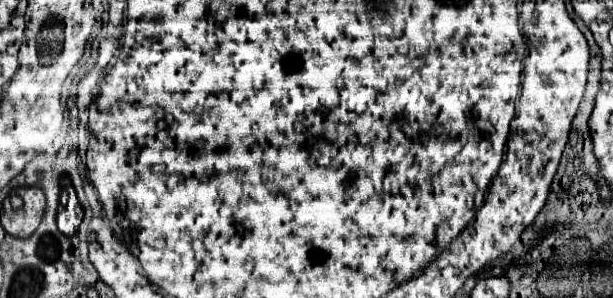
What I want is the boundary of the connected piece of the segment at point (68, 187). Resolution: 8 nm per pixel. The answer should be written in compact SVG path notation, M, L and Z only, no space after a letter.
M60 175L60 197L58 197L58 229L64 235L74 235L82 221L82 205L76 197L74 185L68 175Z

